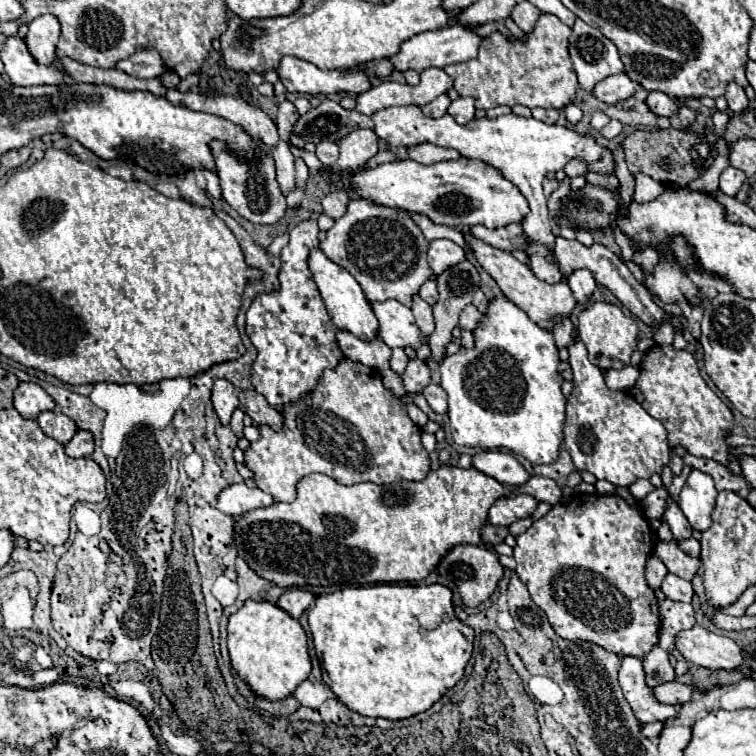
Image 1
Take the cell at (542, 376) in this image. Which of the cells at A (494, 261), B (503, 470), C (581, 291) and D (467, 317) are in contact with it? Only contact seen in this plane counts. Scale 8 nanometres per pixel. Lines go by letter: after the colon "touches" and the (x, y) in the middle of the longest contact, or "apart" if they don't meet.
A: touches (525, 312)
B: touches (500, 448)
C: apart
D: touches (477, 322)

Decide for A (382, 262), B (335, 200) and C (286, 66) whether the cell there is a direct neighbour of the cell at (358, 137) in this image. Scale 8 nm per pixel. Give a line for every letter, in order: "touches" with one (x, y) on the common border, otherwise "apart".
A: apart
B: apart
C: apart

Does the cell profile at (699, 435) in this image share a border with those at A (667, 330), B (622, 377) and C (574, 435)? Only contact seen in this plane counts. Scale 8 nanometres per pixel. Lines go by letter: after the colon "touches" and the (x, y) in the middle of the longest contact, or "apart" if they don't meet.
A: touches (662, 345)
B: touches (638, 377)
C: touches (659, 421)

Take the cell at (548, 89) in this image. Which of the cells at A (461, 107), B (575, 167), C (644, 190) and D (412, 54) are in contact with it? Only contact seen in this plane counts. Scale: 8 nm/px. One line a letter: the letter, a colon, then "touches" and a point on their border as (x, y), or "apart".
A: touches (472, 98)
B: apart
C: apart
D: touches (468, 59)

